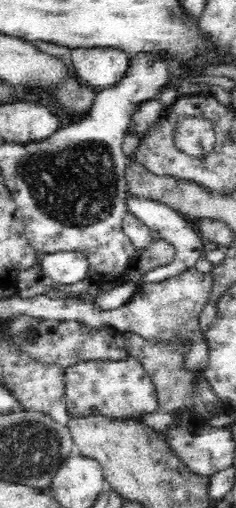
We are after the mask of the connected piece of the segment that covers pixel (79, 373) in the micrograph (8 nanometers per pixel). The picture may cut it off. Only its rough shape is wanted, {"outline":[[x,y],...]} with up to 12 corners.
{"outline":[[132,357],[67,367],[65,406],[138,415],[158,410]]}

